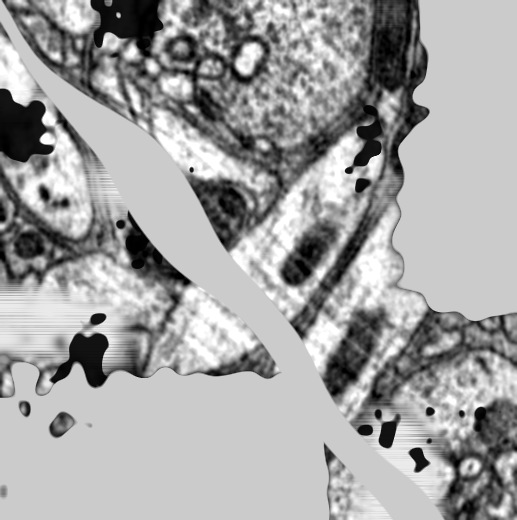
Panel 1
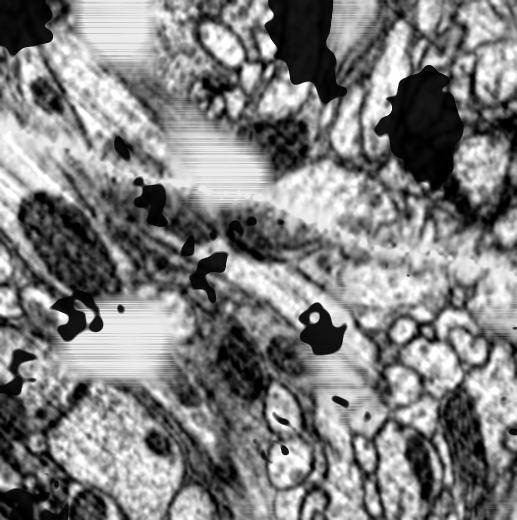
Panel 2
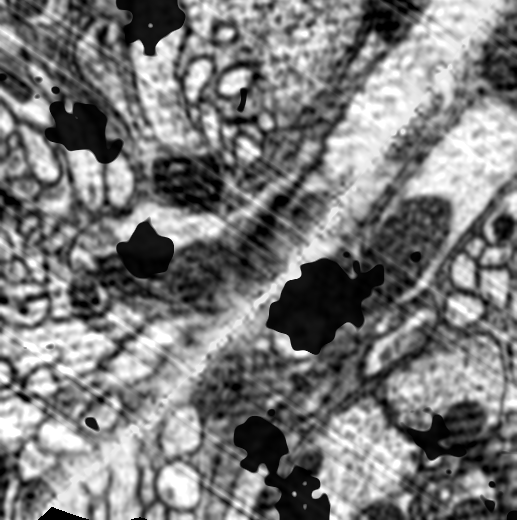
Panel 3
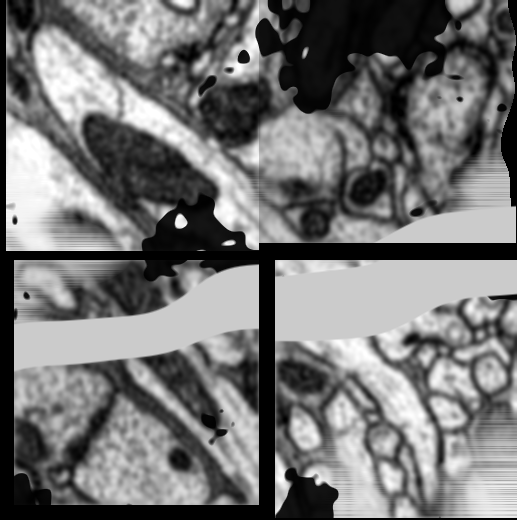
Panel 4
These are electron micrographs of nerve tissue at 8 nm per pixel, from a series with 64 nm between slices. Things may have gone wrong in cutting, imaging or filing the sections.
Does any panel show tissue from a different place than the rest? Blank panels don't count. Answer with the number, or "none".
none

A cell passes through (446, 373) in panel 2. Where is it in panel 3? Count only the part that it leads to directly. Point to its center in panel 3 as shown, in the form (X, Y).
(9, 423)

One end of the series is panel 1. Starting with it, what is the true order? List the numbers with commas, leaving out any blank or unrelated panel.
1, 4, 2, 3

